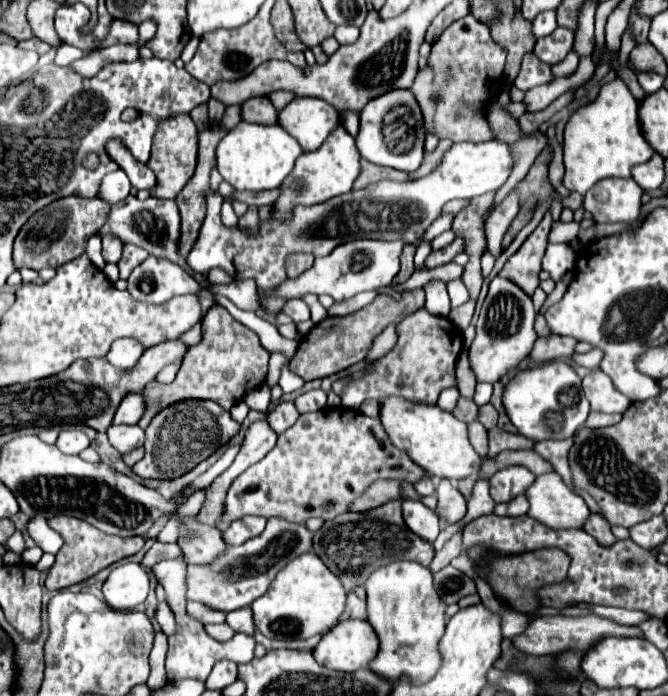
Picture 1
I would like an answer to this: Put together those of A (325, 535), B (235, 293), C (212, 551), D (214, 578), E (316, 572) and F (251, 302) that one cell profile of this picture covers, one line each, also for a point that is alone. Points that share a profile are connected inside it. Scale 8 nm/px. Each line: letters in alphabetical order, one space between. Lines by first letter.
A
B F
C
D
E

